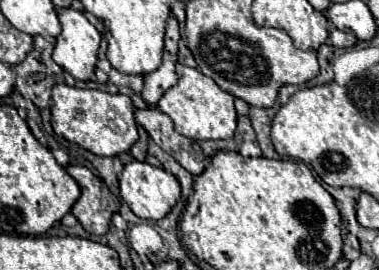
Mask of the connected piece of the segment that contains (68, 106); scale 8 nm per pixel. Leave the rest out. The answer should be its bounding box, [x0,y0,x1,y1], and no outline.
[51,83,137,157]

